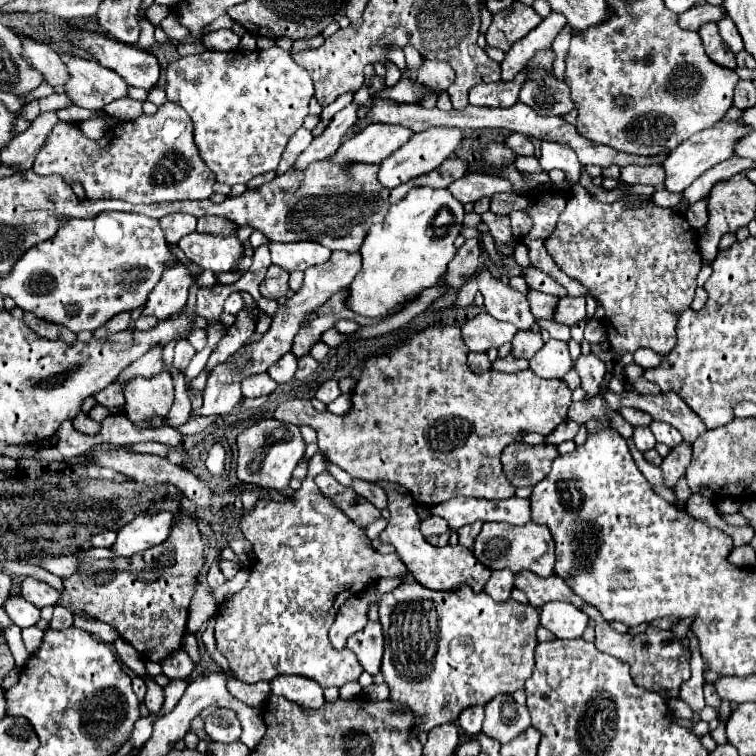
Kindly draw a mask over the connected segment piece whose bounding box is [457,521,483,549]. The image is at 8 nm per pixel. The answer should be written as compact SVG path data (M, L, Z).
M475 521L473 525L465 525L465 527L461 527L461 529L457 531L457 533L459 533L459 543L461 543L463 547L471 549L475 537L477 537L479 531L481 531L481 525L483 525L483 521Z

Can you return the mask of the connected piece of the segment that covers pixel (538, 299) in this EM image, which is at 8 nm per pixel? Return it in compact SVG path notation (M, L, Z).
M529 291L529 305L531 305L531 313L535 315L535 319L549 319L551 321L555 315L557 303L559 303L559 299L553 295Z

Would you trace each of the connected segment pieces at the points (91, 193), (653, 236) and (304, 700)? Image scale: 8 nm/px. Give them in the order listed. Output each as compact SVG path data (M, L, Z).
M165 103L159 111L149 117L141 115L133 121L123 121L107 129L107 133L91 141L85 137L81 127L71 121L59 121L35 157L33 173L61 175L67 185L81 183L87 199L121 199L129 203L159 203L159 201L181 201L181 199L209 199L215 185L215 173L199 157L199 149L193 143L193 121L175 103Z
M573 185L567 207L559 215L553 233L545 239L545 249L565 275L581 281L589 289L589 295L603 305L603 325L607 327L609 345L617 355L625 351L635 353L641 347L649 347L659 355L669 355L677 343L675 327L679 315L691 307L695 297L695 279L703 265L699 255L699 235L683 215L657 207L655 203L627 209L623 201L629 197L633 195L625 195L607 205L593 199L581 185Z
M279 675L271 681L271 693L283 695L301 707L311 707L317 709L325 703L323 699L323 689L315 685L307 677L297 677L297 675Z

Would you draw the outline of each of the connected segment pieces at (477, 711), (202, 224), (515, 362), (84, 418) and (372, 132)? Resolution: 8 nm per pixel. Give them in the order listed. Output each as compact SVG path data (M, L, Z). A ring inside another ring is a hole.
M469 707L469 709L465 709L465 711L459 715L459 725L461 725L465 737L457 743L457 747L463 745L465 741L469 741L473 735L481 733L481 723L483 723L483 719L485 719L483 707Z
M199 217L197 219L197 233L213 233L213 235L231 235L237 231L239 225L231 223L223 217Z
M507 355L505 359L497 359L493 363L493 369L495 371L507 371L507 373L519 371L519 369L527 369L527 367L529 367L529 361L527 359L515 359L513 355Z
M81 411L72 421L73 426L81 433L95 435L101 428L101 423L93 421L88 415Z
M371 123L361 133L347 139L331 159L337 163L381 163L387 155L403 147L411 135L413 131L403 125Z

